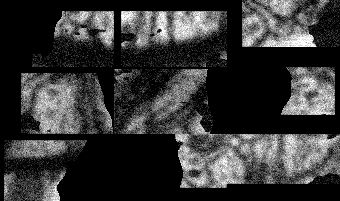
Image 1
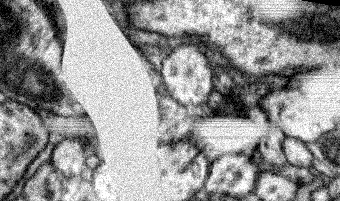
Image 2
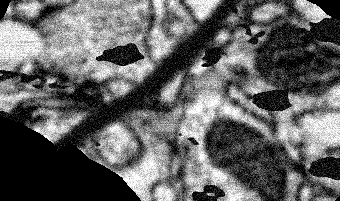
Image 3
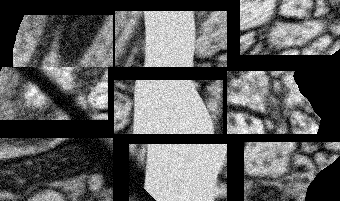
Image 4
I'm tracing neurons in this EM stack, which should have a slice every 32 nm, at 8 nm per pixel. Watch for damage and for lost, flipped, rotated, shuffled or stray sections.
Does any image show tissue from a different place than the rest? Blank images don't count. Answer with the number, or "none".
3

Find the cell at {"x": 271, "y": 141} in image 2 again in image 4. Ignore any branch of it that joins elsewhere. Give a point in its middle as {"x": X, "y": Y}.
{"x": 290, "y": 35}

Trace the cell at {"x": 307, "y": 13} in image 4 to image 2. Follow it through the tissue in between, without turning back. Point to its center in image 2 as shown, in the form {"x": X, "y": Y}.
{"x": 299, "y": 155}

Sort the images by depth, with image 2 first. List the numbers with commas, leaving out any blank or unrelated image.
2, 1, 4

